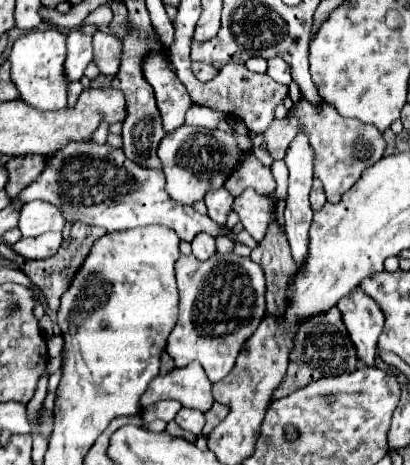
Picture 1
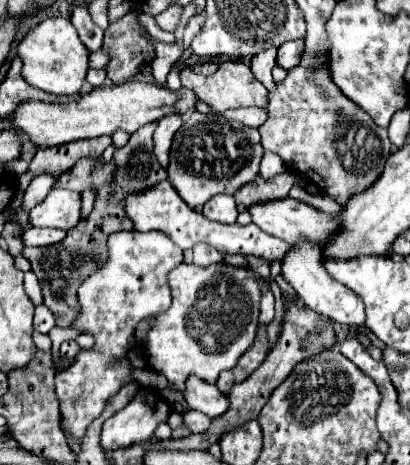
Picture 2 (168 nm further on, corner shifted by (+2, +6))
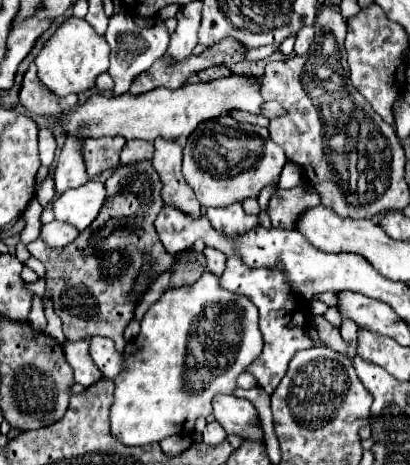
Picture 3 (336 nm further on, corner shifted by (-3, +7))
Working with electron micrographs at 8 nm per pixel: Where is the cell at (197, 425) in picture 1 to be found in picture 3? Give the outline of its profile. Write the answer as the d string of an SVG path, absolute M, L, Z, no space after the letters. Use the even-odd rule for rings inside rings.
M217 421L209 423L203 431L203 443L207 443L207 445L221 445L225 441L225 437L227 437L227 433L225 433L225 429L221 429L221 425Z

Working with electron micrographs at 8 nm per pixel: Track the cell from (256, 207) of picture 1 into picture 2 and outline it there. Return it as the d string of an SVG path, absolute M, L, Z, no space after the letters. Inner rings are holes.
M282 198L282 200L272 200L272 202L258 202L248 206L248 212L252 216L252 222L256 226L260 226L264 232L268 232L270 236L282 238L286 242L296 242L302 238L310 238L316 244L322 244L328 240L328 236L332 236L336 232L336 222L332 222L332 218L300 200L294 198Z

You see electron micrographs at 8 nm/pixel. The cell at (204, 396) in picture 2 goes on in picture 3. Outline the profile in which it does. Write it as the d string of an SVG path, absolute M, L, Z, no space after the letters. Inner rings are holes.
M217 395L213 399L213 415L215 421L219 421L227 431L227 435L239 435L245 441L251 439L265 443L261 419L251 401L237 399L235 395Z

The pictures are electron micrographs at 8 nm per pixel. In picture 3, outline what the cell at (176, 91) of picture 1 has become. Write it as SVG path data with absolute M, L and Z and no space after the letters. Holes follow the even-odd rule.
M155 141L153 167L163 183L163 201L165 205L183 209L183 213L189 213L189 217L201 217L201 205L181 175L181 157L183 153L179 141Z

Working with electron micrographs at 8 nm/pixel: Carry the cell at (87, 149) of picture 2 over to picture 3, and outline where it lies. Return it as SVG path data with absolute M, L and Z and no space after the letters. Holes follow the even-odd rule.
M101 137L83 141L83 157L87 175L93 179L99 173L119 165L119 155L125 145L125 137Z

